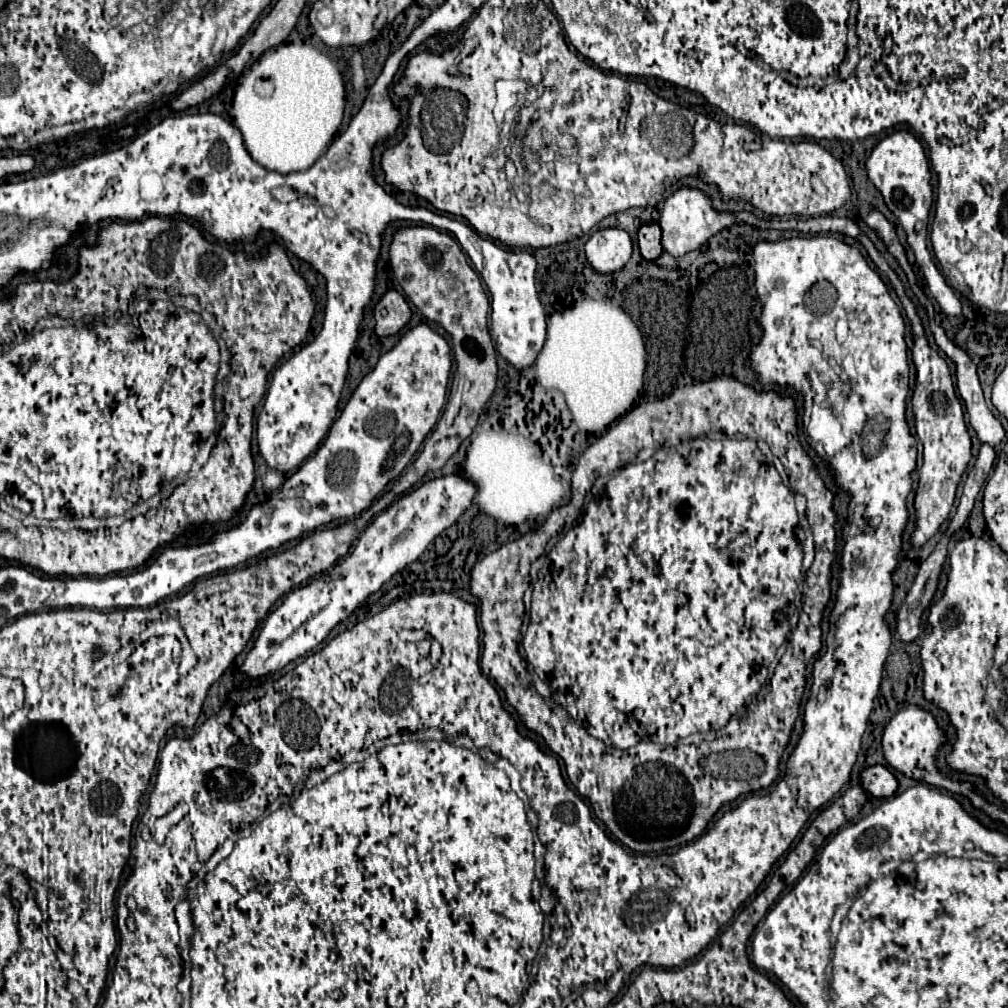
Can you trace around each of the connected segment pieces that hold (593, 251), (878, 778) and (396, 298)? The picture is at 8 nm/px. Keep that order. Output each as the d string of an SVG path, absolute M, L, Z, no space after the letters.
M618 227L600 229L586 241L586 259L594 271L610 275L620 271L632 255L630 235Z
M874 765L874 767L868 767L860 773L860 787L866 793L870 793L872 797L884 799L884 797L894 795L894 791L898 789L898 781L894 779L894 775L890 773L888 767Z
M388 291L374 309L376 319L376 335L388 337L396 335L412 317L412 311L406 299L398 291Z

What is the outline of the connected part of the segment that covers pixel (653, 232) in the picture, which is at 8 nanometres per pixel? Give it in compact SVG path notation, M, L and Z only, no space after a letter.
M656 223L650 225L642 225L638 231L638 245L640 245L640 253L646 261L654 261L660 257L662 253L662 243L660 243L662 231L658 231Z

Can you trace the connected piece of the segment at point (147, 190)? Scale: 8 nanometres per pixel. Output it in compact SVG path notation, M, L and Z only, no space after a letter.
M168 171L164 177L160 177L158 173L144 173L144 175L140 177L140 181L138 181L138 193L140 193L140 197L142 197L144 201L154 201L154 199L158 199L158 197L162 195L164 181L168 179L168 175L170 175L170 171Z

